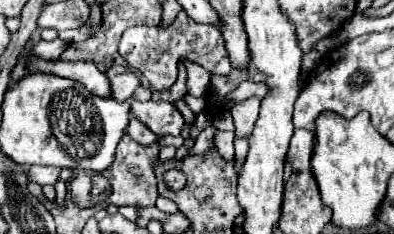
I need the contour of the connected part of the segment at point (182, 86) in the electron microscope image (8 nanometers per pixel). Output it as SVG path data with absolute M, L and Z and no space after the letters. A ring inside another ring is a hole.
M179 65L179 77L177 77L177 83L175 83L169 91L159 93L159 97L161 97L163 101L175 103L175 101L177 101L177 99L181 99L185 93L187 93L187 71L185 71L185 67L183 67L183 65Z

